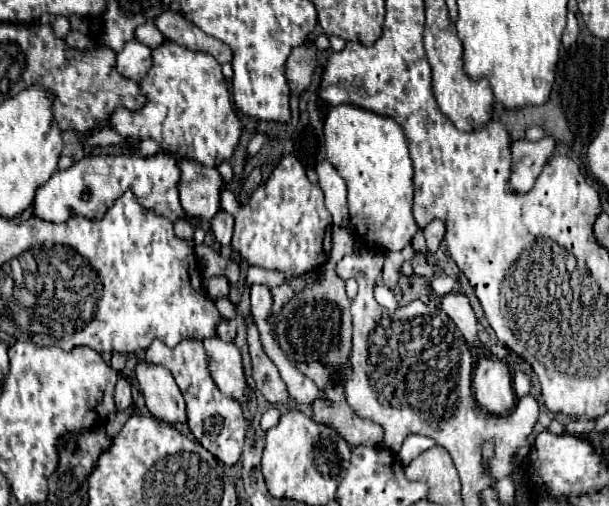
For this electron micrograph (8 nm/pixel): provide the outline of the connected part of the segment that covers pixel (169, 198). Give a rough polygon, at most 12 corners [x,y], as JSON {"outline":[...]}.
{"outline":[[86,157],[38,187],[34,215],[104,217],[132,189],[174,223],[176,157]]}

